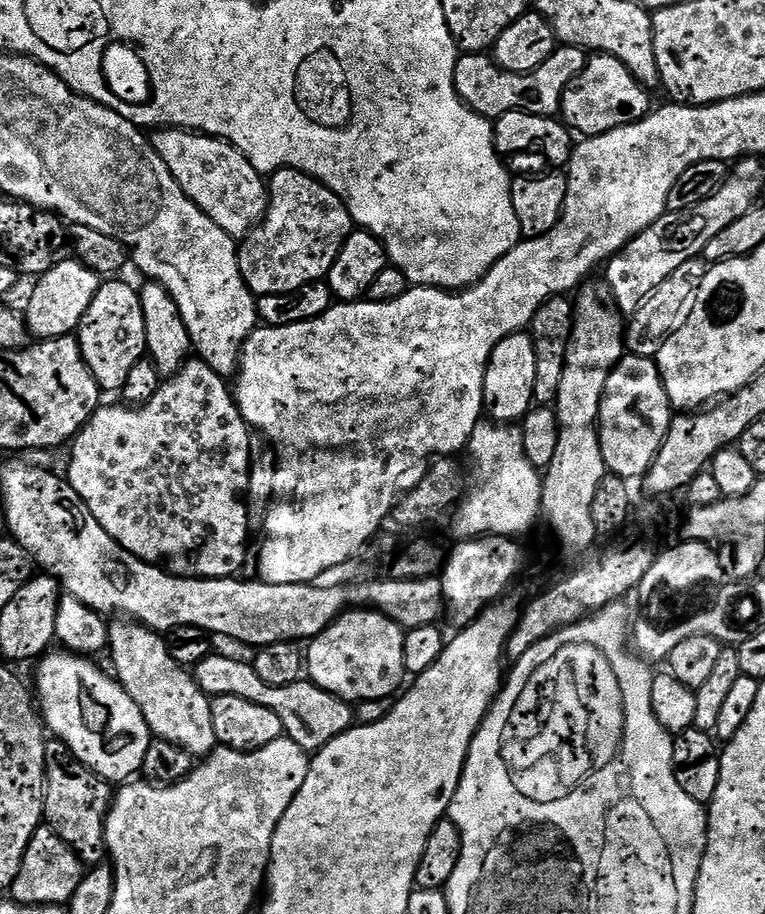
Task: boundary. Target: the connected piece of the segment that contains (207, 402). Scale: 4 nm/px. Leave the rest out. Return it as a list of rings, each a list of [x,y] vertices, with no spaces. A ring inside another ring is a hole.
[[[189,358],[184,361],[173,376],[167,377],[161,383],[158,394],[150,398],[143,406],[125,406],[117,402],[107,408],[101,406],[97,408],[92,419],[86,422],[86,426],[71,441],[72,457],[68,460],[68,472],[66,479],[68,485],[90,506],[90,514],[102,522],[102,530],[110,534],[122,547],[130,554],[134,554],[142,562],[154,564],[157,568],[163,568],[165,572],[170,572],[174,576],[197,576],[199,580],[222,580],[232,578],[244,564],[244,559],[248,556],[248,528],[250,521],[248,518],[248,505],[246,497],[248,495],[248,479],[250,478],[250,442],[253,433],[250,431],[247,422],[242,418],[242,414],[236,405],[236,397],[226,385],[225,377],[218,375],[211,366],[199,358]]]

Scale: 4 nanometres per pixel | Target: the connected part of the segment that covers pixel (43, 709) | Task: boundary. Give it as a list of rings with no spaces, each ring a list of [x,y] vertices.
[[[57,650],[49,651],[47,655],[39,661],[39,664],[41,664],[40,669],[36,672],[36,688],[34,687],[34,696],[38,701],[38,711],[46,725],[47,731],[51,733],[55,739],[61,740],[61,742],[64,743],[64,745],[66,745],[91,772],[98,774],[103,780],[109,782],[131,781],[133,777],[143,769],[146,750],[150,746],[152,739],[154,739],[152,731],[148,729],[146,718],[142,718],[142,710],[138,710],[138,702],[134,702],[134,698],[130,698],[130,694],[126,694],[126,690],[122,687],[120,681],[116,679],[115,675],[108,673],[107,676],[107,674],[92,661],[95,659],[89,658],[84,654],[77,654],[67,650],[59,650],[60,652],[56,651]]]

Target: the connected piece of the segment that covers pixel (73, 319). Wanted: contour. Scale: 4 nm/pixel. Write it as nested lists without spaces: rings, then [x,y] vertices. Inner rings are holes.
[[[65,258],[58,266],[46,270],[35,281],[36,289],[26,307],[29,333],[37,341],[73,335],[79,329],[86,310],[90,310],[90,302],[94,302],[94,294],[98,294],[101,283],[102,277],[98,273],[75,258]]]

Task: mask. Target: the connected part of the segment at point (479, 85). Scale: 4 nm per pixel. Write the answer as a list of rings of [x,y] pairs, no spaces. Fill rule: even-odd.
[[[560,46],[557,47],[554,54],[550,54],[550,58],[546,58],[546,62],[542,62],[542,66],[538,66],[538,70],[533,72],[507,72],[496,65],[496,61],[491,55],[469,52],[457,59],[456,69],[454,70],[454,86],[460,97],[466,102],[466,106],[470,106],[470,110],[487,116],[493,122],[499,120],[502,114],[510,114],[511,112],[529,112],[539,116],[555,117],[562,106],[566,86],[570,86],[570,82],[574,82],[574,78],[578,78],[578,74],[582,74],[588,57],[589,53],[585,49]]]

